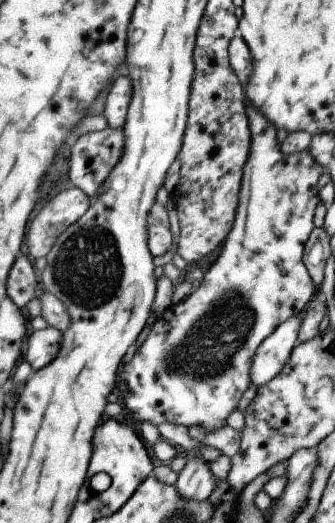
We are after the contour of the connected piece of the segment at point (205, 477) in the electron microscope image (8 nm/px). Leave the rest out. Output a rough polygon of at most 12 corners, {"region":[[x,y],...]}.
{"region":[[208,460],[187,461],[175,483],[184,500],[207,500],[216,476]]}

